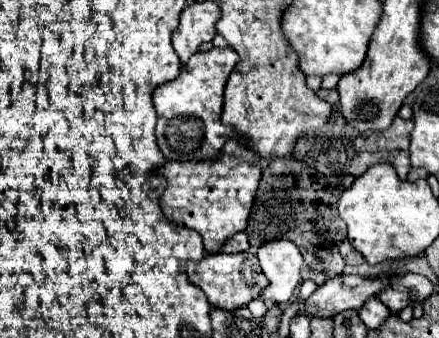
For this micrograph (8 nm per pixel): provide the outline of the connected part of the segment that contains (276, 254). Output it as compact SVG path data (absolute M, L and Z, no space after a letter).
M278 239L260 245L256 257L260 261L262 273L270 281L262 293L262 299L270 305L286 303L292 297L294 287L302 281L300 267L304 261L298 247L292 241Z

